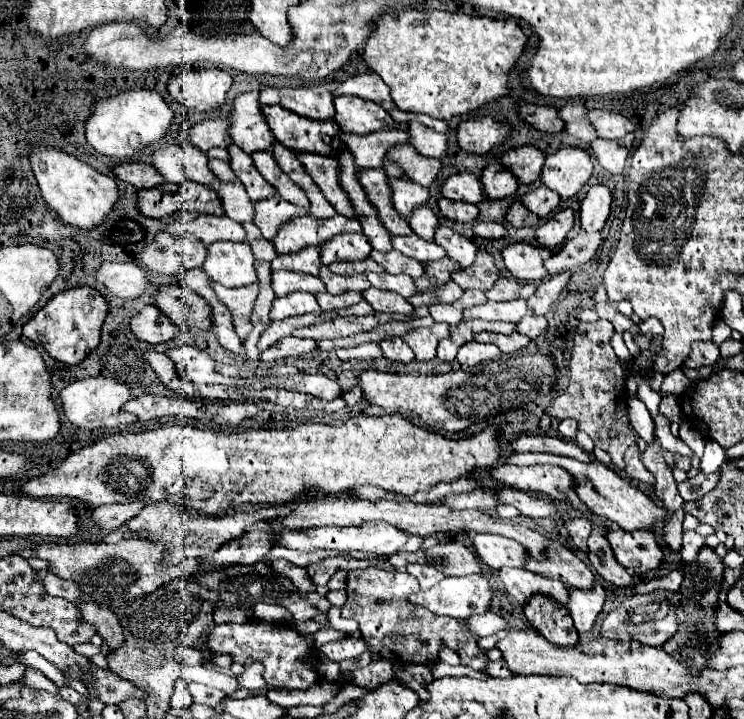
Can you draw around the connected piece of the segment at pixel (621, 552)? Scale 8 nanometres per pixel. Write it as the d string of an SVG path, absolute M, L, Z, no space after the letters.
M614 529L608 531L608 541L612 545L612 551L618 559L620 565L624 565L626 569L632 569L636 575L644 575L648 571L656 571L662 565L664 559L664 551L656 539L656 535L652 531L622 531L622 529Z

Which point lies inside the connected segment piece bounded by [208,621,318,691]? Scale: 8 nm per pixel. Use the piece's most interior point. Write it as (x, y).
(280, 648)

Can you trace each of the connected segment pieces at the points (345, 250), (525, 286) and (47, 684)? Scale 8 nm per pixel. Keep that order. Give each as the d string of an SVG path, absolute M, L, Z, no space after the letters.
M362 233L336 235L322 245L322 263L330 265L334 261L362 261L370 257L370 241Z
M498 279L498 285L494 285L490 291L486 291L486 297L490 301L510 301L510 299L530 299L536 293L536 283L524 283L518 279Z
M28 667L28 671L26 671L26 677L20 681L20 683L26 683L26 685L30 685L30 687L36 687L36 689L44 689L44 691L50 691L52 695L56 695L58 697L58 687L50 681L50 679L46 679L38 669L32 669L32 667Z

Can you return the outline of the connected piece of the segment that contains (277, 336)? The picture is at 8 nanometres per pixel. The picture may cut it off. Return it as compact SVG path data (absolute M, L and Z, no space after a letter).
M300 315L300 317L288 317L288 319L282 319L282 321L272 321L270 327L262 333L262 339L258 341L258 349L264 351L264 349L270 349L272 345L276 345L280 339L288 337L294 333L294 329L300 329L300 327L308 327L312 325L312 315Z

